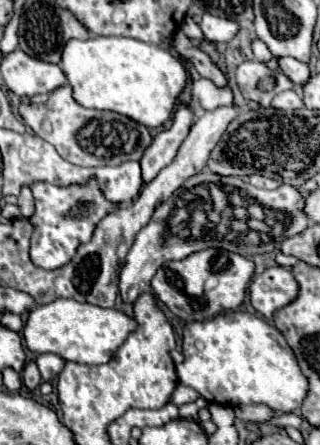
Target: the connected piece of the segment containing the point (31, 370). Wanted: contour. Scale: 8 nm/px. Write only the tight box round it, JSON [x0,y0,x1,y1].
[22,361,42,391]

